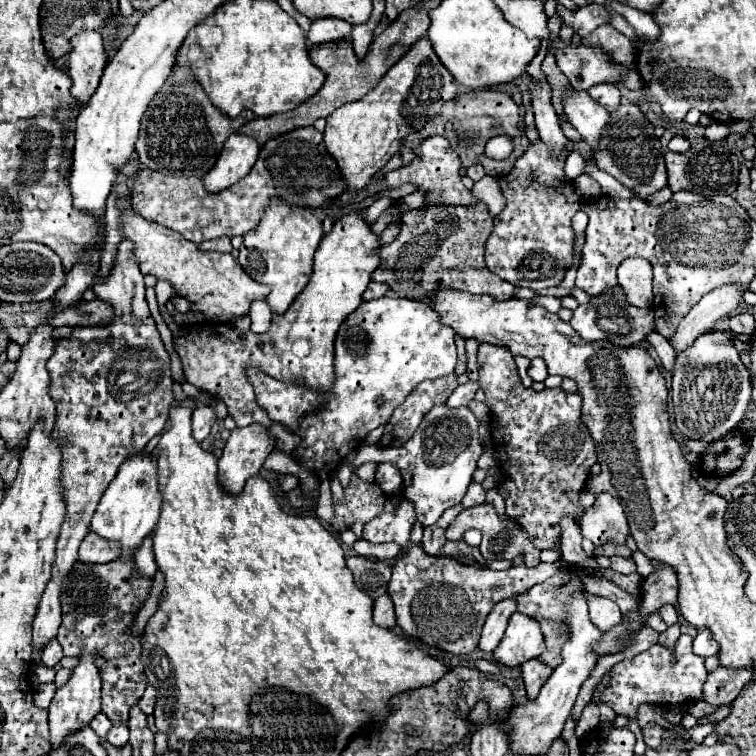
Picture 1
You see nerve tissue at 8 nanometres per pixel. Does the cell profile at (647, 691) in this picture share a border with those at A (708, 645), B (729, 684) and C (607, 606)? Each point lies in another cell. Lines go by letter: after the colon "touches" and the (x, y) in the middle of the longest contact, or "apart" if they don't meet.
A: touches (695, 652)
B: touches (704, 685)
C: apart

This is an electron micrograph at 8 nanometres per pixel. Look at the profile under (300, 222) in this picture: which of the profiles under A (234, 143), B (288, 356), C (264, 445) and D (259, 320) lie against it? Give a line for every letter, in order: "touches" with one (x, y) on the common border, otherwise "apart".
A: apart
B: touches (307, 282)
C: apart
D: touches (269, 306)

